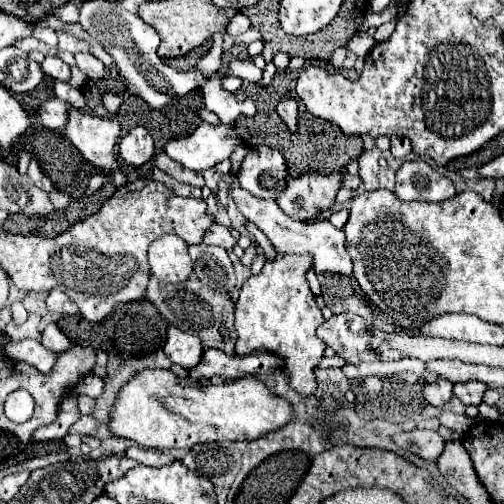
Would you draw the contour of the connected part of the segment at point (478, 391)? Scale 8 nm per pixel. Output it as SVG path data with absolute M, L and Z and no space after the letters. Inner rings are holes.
M478 380L454 384L454 396L458 396L464 402L464 406L478 406L482 402L482 396L486 390L488 390L488 386Z

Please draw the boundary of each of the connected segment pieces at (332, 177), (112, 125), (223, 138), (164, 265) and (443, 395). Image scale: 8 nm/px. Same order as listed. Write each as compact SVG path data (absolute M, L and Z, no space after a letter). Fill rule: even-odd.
M308 172L300 178L288 178L286 190L278 198L278 206L294 220L310 220L314 214L330 210L342 186L342 172L320 174Z
M70 106L70 118L64 130L86 162L110 174L116 186L126 184L128 178L116 160L116 144L122 138L118 118L86 116Z
M202 122L190 136L170 140L164 152L174 160L180 162L184 168L194 172L204 172L214 168L218 162L226 160L242 140L236 134L234 126L210 126Z
M164 236L152 242L148 250L150 272L162 282L184 282L192 272L188 246L178 236Z
M438 378L436 382L428 384L422 394L424 394L426 402L430 402L436 408L442 408L452 398L452 382L446 378Z

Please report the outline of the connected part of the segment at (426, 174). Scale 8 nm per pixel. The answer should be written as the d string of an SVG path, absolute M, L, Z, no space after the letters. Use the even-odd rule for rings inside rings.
M406 160L396 172L394 192L402 200L422 200L422 202L442 202L456 194L452 182L438 174L424 160Z

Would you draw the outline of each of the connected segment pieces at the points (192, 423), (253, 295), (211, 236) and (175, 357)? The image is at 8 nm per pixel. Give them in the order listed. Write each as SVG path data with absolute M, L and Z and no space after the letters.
M144 370L120 390L112 408L110 430L116 436L138 442L142 448L164 452L208 442L250 442L284 428L292 416L292 404L272 394L254 376L220 386L202 386L190 378L178 378L170 370Z
M278 256L274 262L266 262L262 272L258 276L250 276L242 290L240 298L236 302L236 354L238 356L248 356L250 352L256 350L266 350L270 354L276 354L282 360L280 370L288 376L288 384L304 396L316 394L316 378L314 378L314 368L322 358L324 352L324 342L316 336L316 328L324 322L324 316L320 308L314 302L314 294L308 286L306 280L306 270L312 266L312 260L308 256Z
M212 224L210 230L204 234L204 244L210 244L210 246L222 246L224 250L232 250L236 240L232 238L230 230L226 226L220 226L220 224Z
M170 328L168 340L164 344L164 354L170 358L172 364L180 364L182 368L190 370L200 362L200 356L202 356L200 338L186 334L178 328Z

